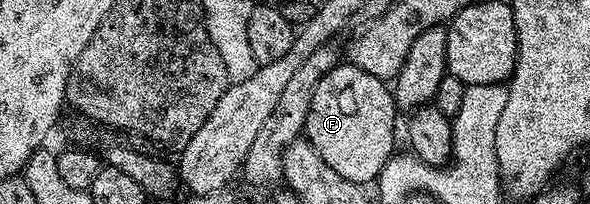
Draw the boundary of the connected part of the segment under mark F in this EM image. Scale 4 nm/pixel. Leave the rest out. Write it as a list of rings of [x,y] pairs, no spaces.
[[[339,64],[316,84],[312,92],[312,104],[308,108],[304,137],[324,156],[324,164],[344,176],[344,180],[352,180],[359,184],[373,183],[384,164],[395,153],[394,147],[394,96],[391,87],[383,79],[364,72],[353,64]]]

